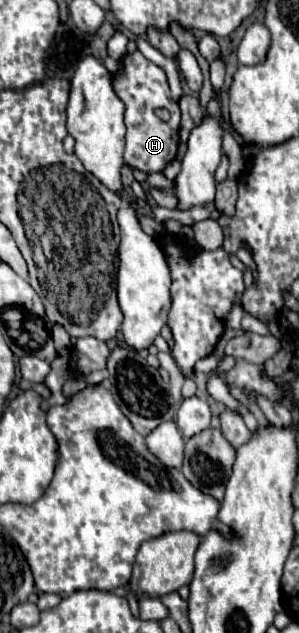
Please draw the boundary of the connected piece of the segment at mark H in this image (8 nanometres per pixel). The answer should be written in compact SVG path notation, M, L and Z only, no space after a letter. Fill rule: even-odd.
M139 50L123 58L123 76L115 76L113 80L117 96L125 102L125 164L137 168L141 172L161 172L171 160L177 156L179 146L179 104L171 100L167 74L161 66L149 62ZM157 108L167 108L171 118L169 122L161 122L155 116Z

